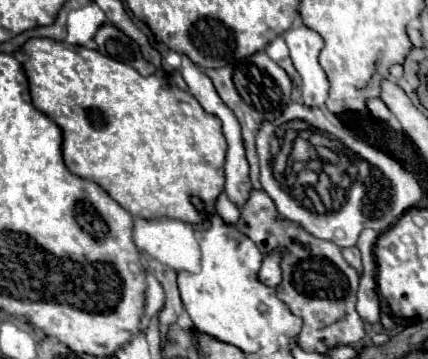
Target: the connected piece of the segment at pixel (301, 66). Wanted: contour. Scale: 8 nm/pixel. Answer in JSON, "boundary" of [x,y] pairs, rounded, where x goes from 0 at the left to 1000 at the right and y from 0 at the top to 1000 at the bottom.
{"boundary":[[[692,67],[664,95],[664,111],[678,134],[678,162],[706,212],[706,273],[720,301],[757,301],[766,273],[766,212],[743,178],[743,150],[757,128],[757,111],[710,67]]]}

